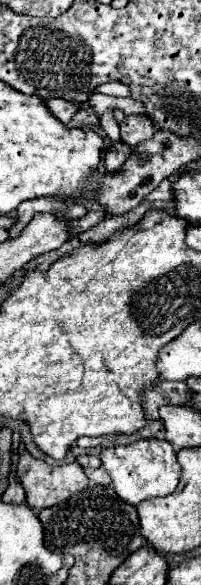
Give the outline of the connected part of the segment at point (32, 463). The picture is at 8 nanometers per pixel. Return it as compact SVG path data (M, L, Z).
M20 446L20 460L18 460L18 480L26 490L26 504L34 510L42 510L42 508L52 508L64 500L68 500L72 494L84 490L88 486L88 476L84 472L84 468L78 462L72 464L64 464L64 466L50 466L44 460L36 460L32 458L24 446Z

